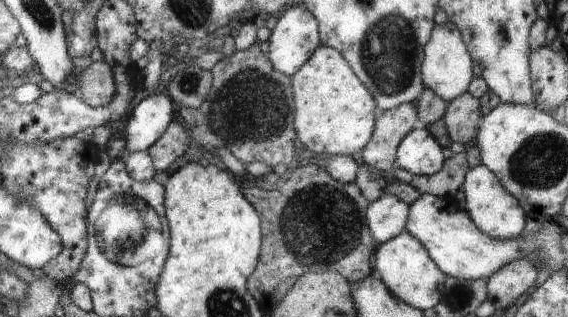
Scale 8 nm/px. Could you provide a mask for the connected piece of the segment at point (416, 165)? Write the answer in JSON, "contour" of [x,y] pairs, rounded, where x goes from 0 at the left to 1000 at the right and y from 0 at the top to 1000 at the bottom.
{"contour":[[[750,404],[720,416],[702,454],[697,524],[731,552],[762,552],[783,521],[776,457]]]}

